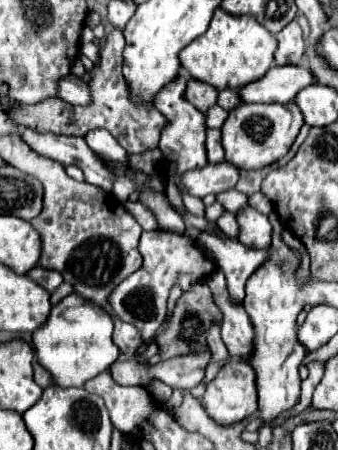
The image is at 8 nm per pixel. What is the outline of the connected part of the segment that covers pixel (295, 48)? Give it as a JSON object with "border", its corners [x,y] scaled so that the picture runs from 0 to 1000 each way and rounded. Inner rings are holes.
{"border":[[[864,44],[834,71],[822,71],[822,107],[811,120],[811,138],[822,147],[840,142],[888,142],[899,129],[905,93],[893,84],[893,62],[876,44]]]}

